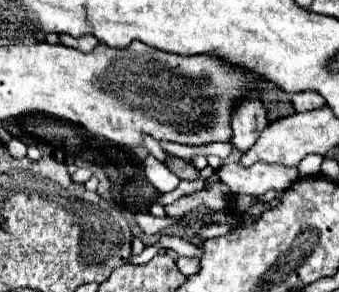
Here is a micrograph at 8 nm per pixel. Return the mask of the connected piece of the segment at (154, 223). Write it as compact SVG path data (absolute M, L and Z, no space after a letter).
M137 214L137 224L141 226L141 230L145 234L159 234L165 226L169 226L173 222L175 220L169 218L169 216L165 216L165 218L153 218L151 214Z

